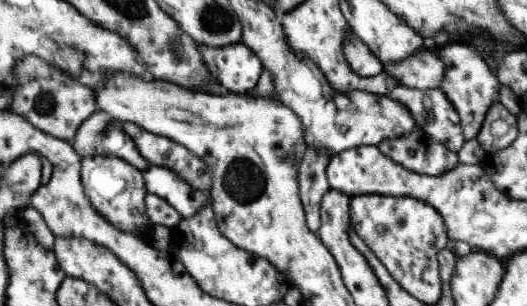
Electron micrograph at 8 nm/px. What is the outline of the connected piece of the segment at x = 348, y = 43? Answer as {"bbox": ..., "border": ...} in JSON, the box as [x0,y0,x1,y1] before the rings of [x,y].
{"bbox":[343,36,383,78],"border":[[[347,36],[343,40],[343,57],[355,74],[369,78],[383,74],[382,62],[364,46],[359,38]]]}

